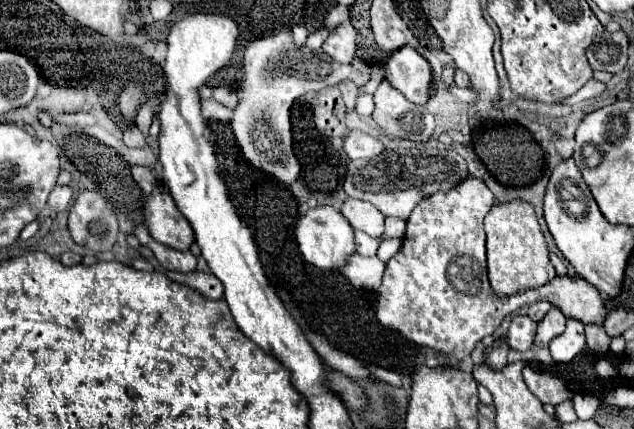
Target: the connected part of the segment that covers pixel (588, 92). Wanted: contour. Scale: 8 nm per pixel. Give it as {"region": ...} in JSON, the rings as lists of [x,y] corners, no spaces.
{"region":[[[591,79],[576,94],[565,99],[562,104],[574,105],[582,100],[599,96],[605,89],[606,85],[604,83]]]}

